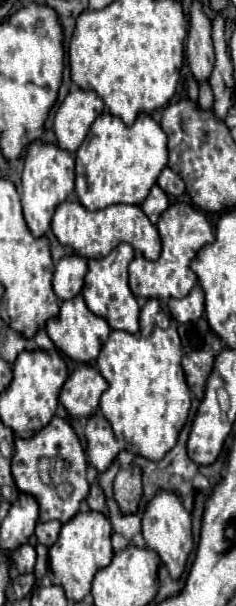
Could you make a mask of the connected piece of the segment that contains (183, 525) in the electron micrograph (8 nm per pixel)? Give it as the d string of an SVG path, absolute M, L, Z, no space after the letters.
M158 493L142 519L142 535L146 541L146 547L152 549L154 553L158 553L158 557L162 559L162 563L166 565L166 569L170 571L170 577L174 581L178 581L186 569L186 561L188 555L194 547L194 537L192 537L192 525L190 525L190 515L184 511L182 501L174 495L174 493Z

